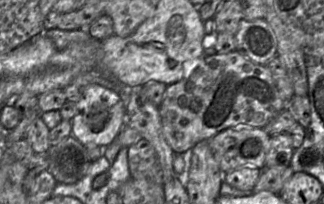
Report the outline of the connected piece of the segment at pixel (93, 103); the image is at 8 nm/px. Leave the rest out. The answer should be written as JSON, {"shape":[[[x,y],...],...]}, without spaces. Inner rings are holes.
{"shape":[[[89,84],[84,87],[80,100],[76,103],[76,113],[72,120],[72,136],[83,145],[109,145],[118,135],[124,125],[125,109],[118,93],[99,84]]]}

